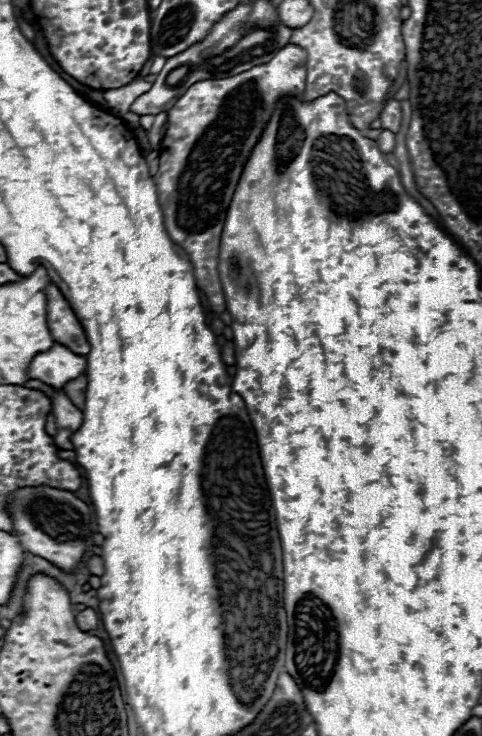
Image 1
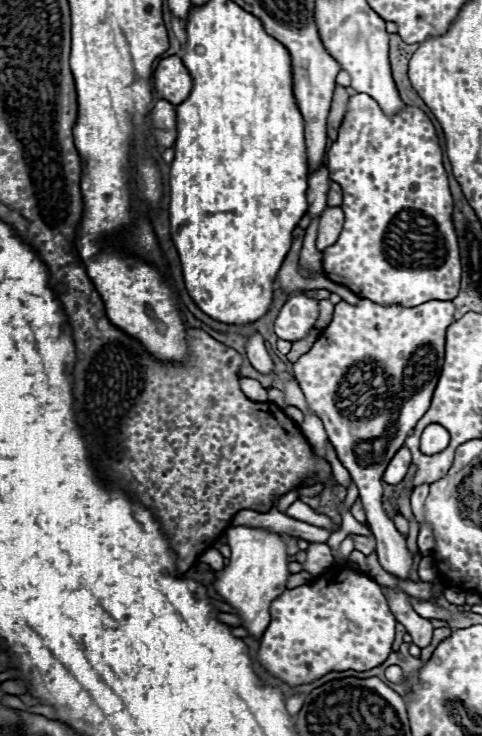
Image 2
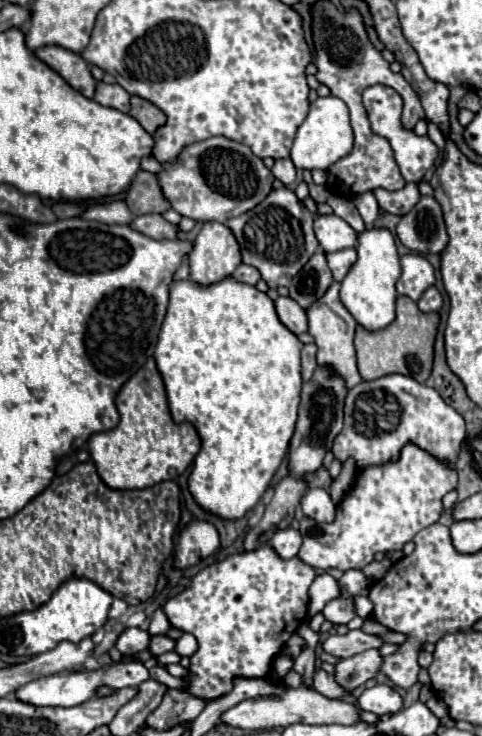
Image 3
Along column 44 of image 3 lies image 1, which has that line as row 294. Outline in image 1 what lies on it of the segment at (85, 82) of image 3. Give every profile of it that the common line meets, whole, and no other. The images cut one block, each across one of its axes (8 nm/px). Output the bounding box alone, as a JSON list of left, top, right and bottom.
[46,282,90,356]

